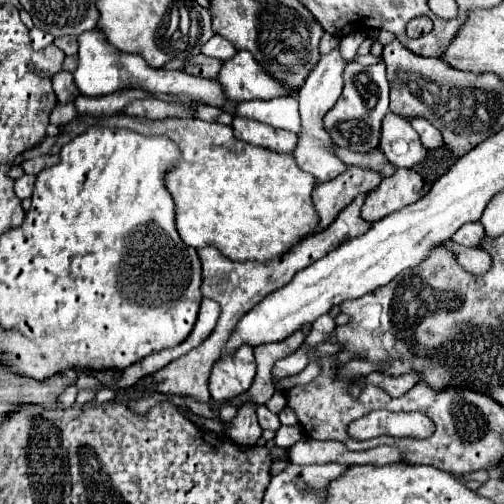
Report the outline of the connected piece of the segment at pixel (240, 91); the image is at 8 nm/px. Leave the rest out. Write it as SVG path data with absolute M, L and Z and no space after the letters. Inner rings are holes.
M248 50L236 52L232 58L224 60L222 72L218 72L216 80L222 84L222 88L226 88L226 96L230 96L234 102L272 100L290 94L286 86L262 70Z

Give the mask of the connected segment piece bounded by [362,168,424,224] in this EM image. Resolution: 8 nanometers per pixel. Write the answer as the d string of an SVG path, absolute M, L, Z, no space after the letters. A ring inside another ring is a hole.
M398 168L394 176L384 178L376 190L372 190L362 206L362 218L366 222L382 220L384 216L414 204L422 198L424 180L408 168Z

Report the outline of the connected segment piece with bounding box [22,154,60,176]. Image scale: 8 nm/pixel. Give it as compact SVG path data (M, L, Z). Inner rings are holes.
M52 154L36 156L36 158L32 158L32 160L24 160L24 162L22 162L22 170L24 170L24 174L34 174L34 176L36 176L36 174L40 174L44 168L58 164L58 160L60 160L60 156L52 156Z

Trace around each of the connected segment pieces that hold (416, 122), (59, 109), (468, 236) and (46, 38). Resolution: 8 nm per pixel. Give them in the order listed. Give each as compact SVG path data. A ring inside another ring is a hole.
M414 118L414 120L412 120L412 128L420 134L420 140L422 140L422 144L424 144L426 150L434 150L434 148L440 148L440 146L442 146L442 136L440 136L440 132L438 132L428 120Z
M57 103L50 114L49 122L57 126L67 124L77 117L77 110L73 103Z
M470 222L470 224L464 224L464 226L452 236L452 240L454 240L456 244L472 246L472 248L474 248L474 246L480 244L482 236L484 236L484 228L482 228L482 224L480 224L480 222Z
M32 28L30 30L30 38L32 38L32 46L34 48L46 48L46 46L50 46L54 42L54 36L52 34L42 32L38 28Z

